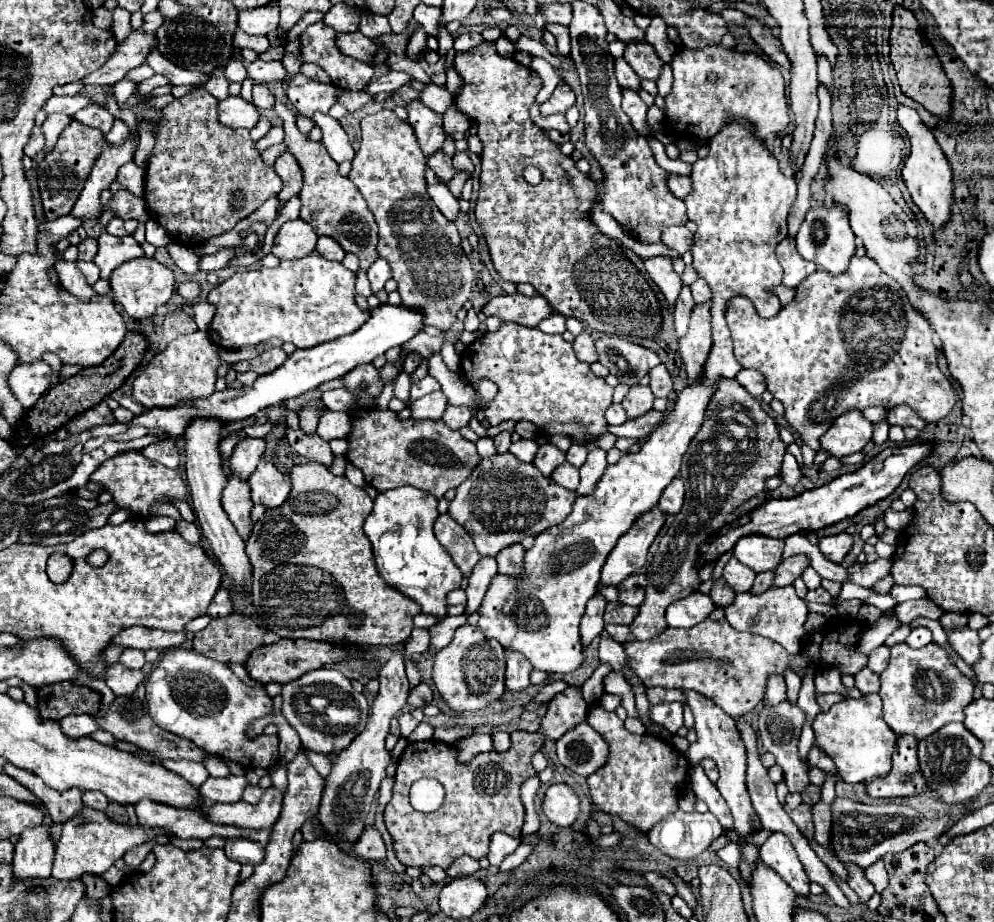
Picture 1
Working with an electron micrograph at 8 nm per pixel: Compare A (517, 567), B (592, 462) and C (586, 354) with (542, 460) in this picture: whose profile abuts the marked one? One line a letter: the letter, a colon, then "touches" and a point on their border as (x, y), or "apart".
A: apart
B: apart
C: apart

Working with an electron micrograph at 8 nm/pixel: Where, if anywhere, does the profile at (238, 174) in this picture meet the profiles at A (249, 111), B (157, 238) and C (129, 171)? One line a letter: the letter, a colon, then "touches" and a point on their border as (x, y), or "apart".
A: touches (223, 124)
B: touches (162, 227)
C: touches (144, 182)

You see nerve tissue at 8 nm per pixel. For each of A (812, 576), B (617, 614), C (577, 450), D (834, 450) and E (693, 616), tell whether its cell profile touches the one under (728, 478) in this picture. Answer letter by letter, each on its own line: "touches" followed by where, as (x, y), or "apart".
A: apart
B: touches (635, 617)
C: apart
D: apart
E: touches (672, 603)

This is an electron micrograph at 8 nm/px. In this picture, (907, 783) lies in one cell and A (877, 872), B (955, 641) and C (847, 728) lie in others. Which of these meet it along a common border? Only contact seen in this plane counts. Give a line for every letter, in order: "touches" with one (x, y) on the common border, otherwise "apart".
A: apart
B: apart
C: touches (890, 763)

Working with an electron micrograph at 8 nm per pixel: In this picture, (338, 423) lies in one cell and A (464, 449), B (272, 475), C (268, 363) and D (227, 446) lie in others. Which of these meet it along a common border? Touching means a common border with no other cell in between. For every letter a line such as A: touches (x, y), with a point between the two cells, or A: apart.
A: touches (350, 426)
B: apart
C: apart
D: apart

